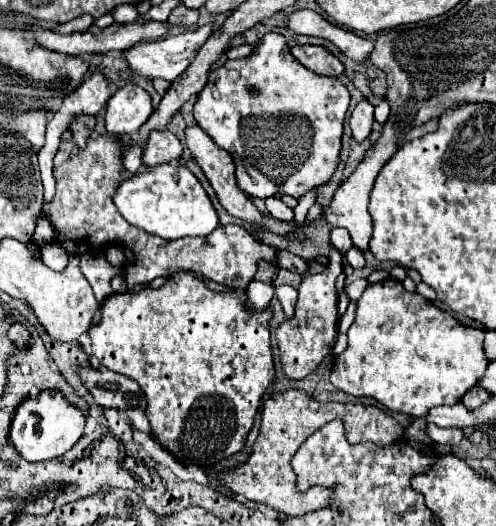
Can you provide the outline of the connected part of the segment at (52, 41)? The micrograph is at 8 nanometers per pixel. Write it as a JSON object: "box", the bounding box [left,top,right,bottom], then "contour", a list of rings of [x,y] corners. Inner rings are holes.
{"box":[32,22,170,56],"contour":[[[114,22],[112,26],[108,26],[104,30],[100,30],[100,28],[96,28],[92,24],[86,32],[76,32],[76,34],[68,34],[68,36],[60,36],[56,32],[42,30],[42,28],[32,30],[32,34],[38,40],[38,44],[42,44],[48,50],[54,50],[54,52],[60,52],[60,54],[68,54],[68,56],[84,56],[84,54],[106,54],[110,50],[128,50],[128,48],[136,46],[142,40],[160,40],[162,36],[168,34],[168,30],[170,30],[168,22],[146,22],[146,24],[140,24],[140,22],[116,24]]]}

